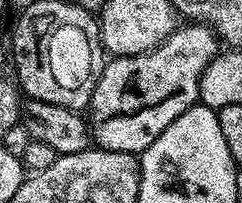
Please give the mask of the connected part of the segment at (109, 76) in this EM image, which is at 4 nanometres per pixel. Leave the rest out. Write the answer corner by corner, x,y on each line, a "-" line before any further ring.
182,25
156,51
111,58
103,66
100,81
96,81
96,89
90,98
88,126
93,146
104,151
127,151
133,155
146,151
148,145
152,145
152,141
156,141
156,137
160,137
160,133
164,133
164,129
168,129
168,125
172,125
172,121
180,117
180,113
199,102
198,82
202,80
204,69
219,51
219,40
210,28

